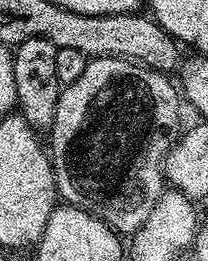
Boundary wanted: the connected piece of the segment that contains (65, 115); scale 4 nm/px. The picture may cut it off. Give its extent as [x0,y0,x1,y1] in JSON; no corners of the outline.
[49,57,181,235]

